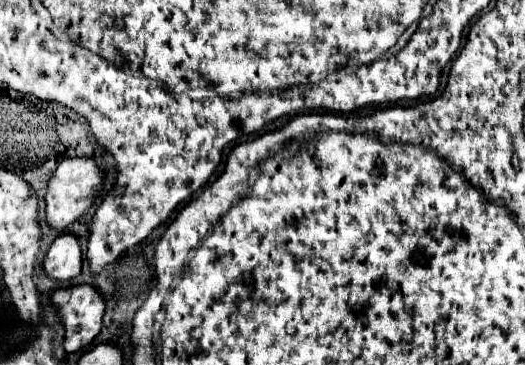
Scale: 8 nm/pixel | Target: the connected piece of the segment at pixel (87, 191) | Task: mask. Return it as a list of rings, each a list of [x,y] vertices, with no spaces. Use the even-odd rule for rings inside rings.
[[[66,158],[58,164],[56,172],[48,180],[46,188],[46,224],[58,232],[62,232],[68,224],[76,222],[94,202],[94,196],[100,190],[100,184],[104,180],[104,174],[98,170],[96,162],[92,158]]]

